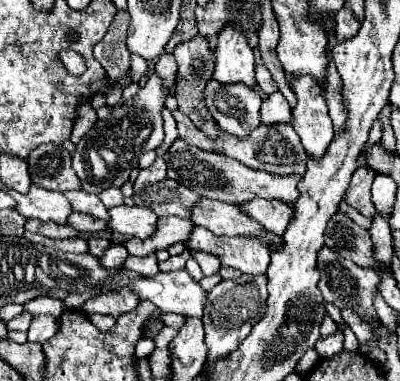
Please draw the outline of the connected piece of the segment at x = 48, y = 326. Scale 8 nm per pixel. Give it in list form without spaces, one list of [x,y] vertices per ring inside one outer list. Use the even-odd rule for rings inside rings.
[[[38,315],[32,319],[28,329],[28,341],[46,343],[58,331],[58,319],[50,315]]]

